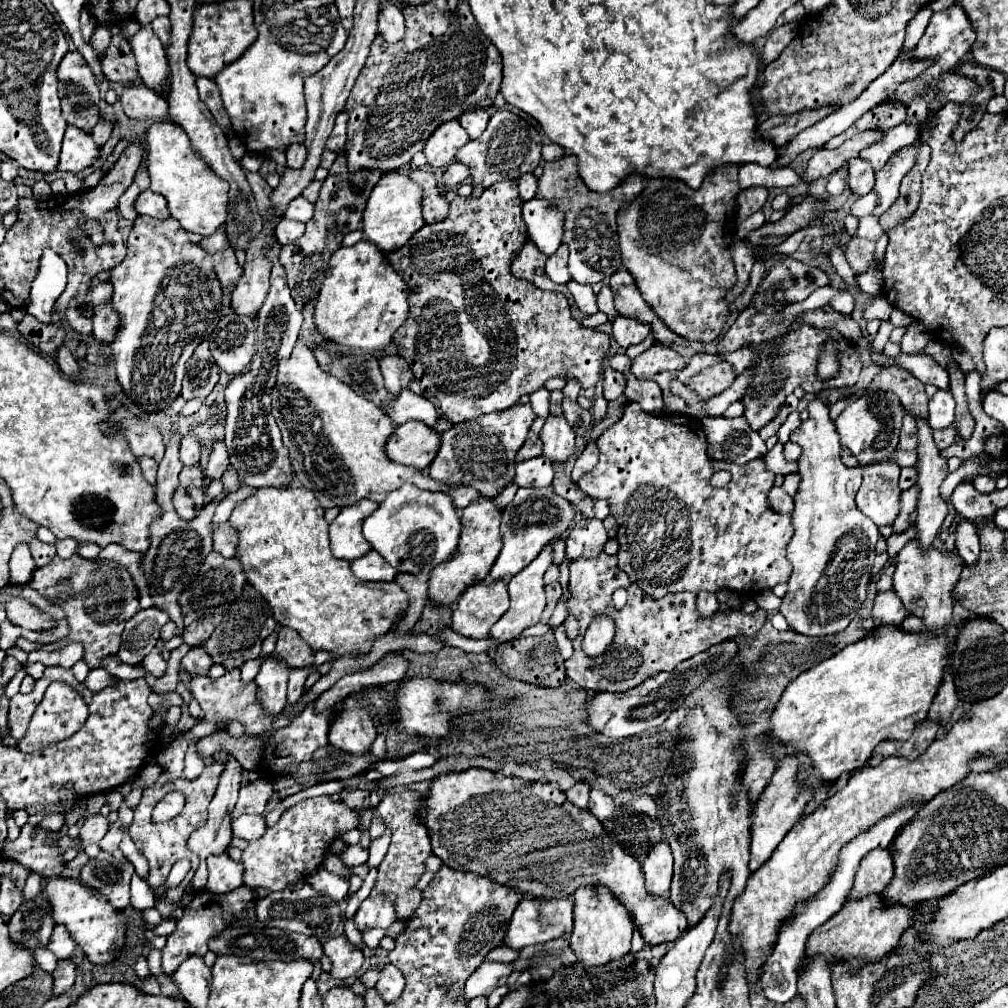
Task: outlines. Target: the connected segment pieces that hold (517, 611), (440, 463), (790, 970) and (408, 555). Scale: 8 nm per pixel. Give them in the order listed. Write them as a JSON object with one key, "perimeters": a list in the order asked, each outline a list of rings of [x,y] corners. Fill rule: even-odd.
{"perimeters":[[[[553,543],[545,545],[545,549],[535,557],[533,563],[529,563],[521,573],[517,573],[511,581],[509,581],[509,597],[511,597],[511,607],[507,613],[503,613],[503,617],[491,627],[491,637],[503,641],[509,641],[513,637],[519,637],[519,633],[535,623],[539,623],[541,613],[545,609],[545,585],[543,585],[543,573],[547,571],[547,567],[553,563]]],[[[517,403],[505,411],[481,415],[471,421],[457,423],[441,433],[441,445],[429,465],[429,475],[447,485],[469,485],[483,497],[499,495],[515,477],[515,453],[525,443],[531,423],[537,415],[531,403]]],[[[913,805],[913,809],[903,809],[901,813],[893,813],[893,817],[887,817],[885,821],[879,821],[877,825],[873,825],[873,829],[869,829],[869,833],[861,833],[861,837],[855,837],[853,841],[849,841],[849,845],[843,845],[841,857],[837,859],[837,869],[833,869],[833,877],[829,879],[829,885],[825,885],[825,889],[821,889],[821,893],[817,893],[817,897],[813,897],[813,901],[799,901],[797,909],[793,911],[793,917],[787,917],[779,925],[777,941],[773,943],[769,957],[761,965],[761,977],[759,977],[759,985],[769,1001],[785,1003],[797,993],[797,969],[801,967],[801,961],[805,959],[809,935],[819,925],[829,921],[841,909],[841,905],[847,901],[849,889],[853,885],[853,879],[855,879],[861,859],[877,847],[889,847],[895,841],[895,835],[915,817],[915,813],[919,809],[921,809],[921,805]]],[[[401,485],[399,489],[391,491],[385,497],[385,501],[363,523],[363,535],[371,543],[371,547],[375,551],[379,551],[387,559],[387,563],[391,567],[395,567],[397,571],[415,573],[415,575],[417,573],[429,575],[429,571],[437,563],[447,561],[455,553],[455,549],[457,549],[459,533],[461,533],[461,525],[459,525],[459,517],[455,513],[455,507],[453,507],[451,497],[447,493],[427,491],[427,489],[419,489],[415,485]]]]}

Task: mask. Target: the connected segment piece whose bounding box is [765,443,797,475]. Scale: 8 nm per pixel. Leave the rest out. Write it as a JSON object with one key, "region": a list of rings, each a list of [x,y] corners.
{"region":[[[777,443],[771,451],[767,451],[765,463],[767,463],[767,469],[773,473],[787,475],[787,473],[797,471],[797,461],[785,461],[785,457],[783,457],[783,443]]]}

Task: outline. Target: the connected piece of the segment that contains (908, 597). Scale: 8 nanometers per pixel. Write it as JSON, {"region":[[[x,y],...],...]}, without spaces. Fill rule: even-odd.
{"region":[[[909,541],[895,559],[895,573],[893,573],[893,591],[903,601],[905,609],[919,617],[925,625],[925,633],[933,633],[939,629],[945,629],[951,613],[953,613],[953,597],[951,589],[957,581],[957,575],[961,573],[961,557],[957,553],[941,553],[933,549],[933,553],[923,555],[919,547]]]}

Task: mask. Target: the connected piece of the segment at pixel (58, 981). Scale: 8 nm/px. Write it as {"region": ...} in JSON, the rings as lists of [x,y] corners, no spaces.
{"region":[[[71,959],[59,961],[55,971],[53,971],[53,995],[61,995],[65,993],[73,981],[75,981],[75,963]]]}

